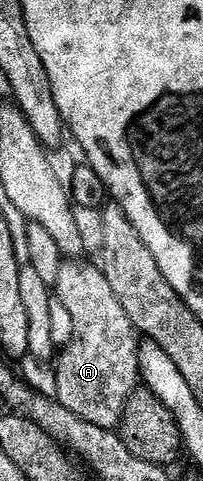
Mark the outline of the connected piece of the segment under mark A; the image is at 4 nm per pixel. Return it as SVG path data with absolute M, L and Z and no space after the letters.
M71 263L64 264L61 269L61 277L57 277L57 281L53 285L53 295L54 298L61 301L61 305L65 305L65 309L69 309L69 317L73 317L73 337L71 338L70 343L58 352L57 358L53 363L57 377L56 399L59 400L61 405L65 405L65 409L69 409L69 413L75 413L77 417L81 417L93 425L99 425L101 429L118 428L120 421L123 419L125 405L129 401L129 397L141 383L139 378L139 345L141 339L137 334L135 327L129 321L129 313L125 313L125 309L121 309L121 301L117 301L117 293L113 293L109 281L103 276L102 270L100 270L98 266L81 267L79 265L71 265Z

